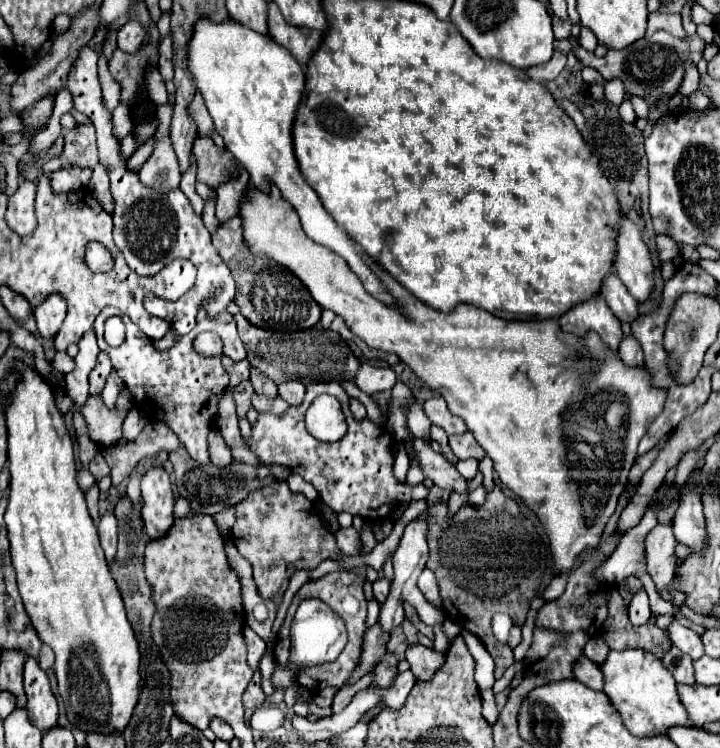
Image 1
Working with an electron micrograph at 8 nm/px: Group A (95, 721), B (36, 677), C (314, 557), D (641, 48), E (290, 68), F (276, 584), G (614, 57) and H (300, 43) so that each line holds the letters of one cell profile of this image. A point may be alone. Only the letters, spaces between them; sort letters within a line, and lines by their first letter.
A
B
C F
D G
E
H

